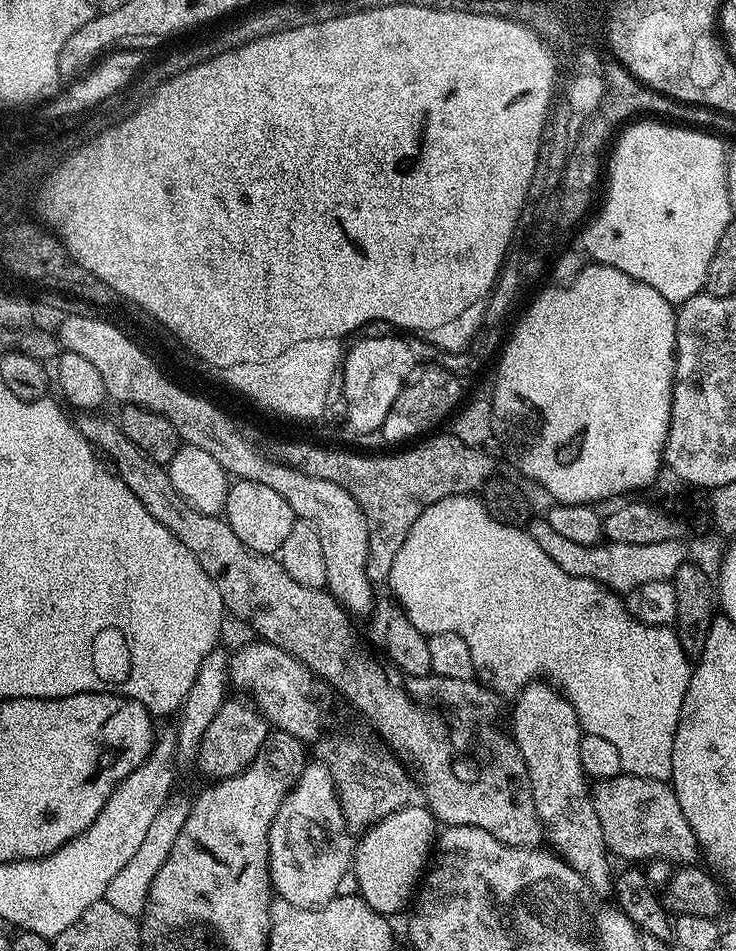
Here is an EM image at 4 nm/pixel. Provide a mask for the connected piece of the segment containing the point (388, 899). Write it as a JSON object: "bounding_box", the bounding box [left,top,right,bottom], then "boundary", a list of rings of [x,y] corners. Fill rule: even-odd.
{"bounding_box":[350,802,438,914],"boundary":[[[415,802],[409,803],[403,808],[394,810],[394,814],[386,814],[377,824],[372,825],[363,833],[361,840],[354,844],[354,859],[350,869],[351,875],[356,875],[358,895],[361,900],[369,904],[375,912],[393,914],[400,912],[413,899],[418,888],[418,881],[426,871],[426,865],[430,860],[430,853],[434,847],[434,841],[438,835],[438,821],[427,807]]]}

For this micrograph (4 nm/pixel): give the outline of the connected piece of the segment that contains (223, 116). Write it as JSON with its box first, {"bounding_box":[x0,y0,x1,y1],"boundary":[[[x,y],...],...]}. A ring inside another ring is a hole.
{"bounding_box":[44,2,550,361],"boundary":[[[401,2],[401,4],[399,4],[399,6],[397,6],[397,7],[389,7],[389,8],[384,8],[384,10],[383,10],[383,11],[382,11],[382,12],[368,12],[368,16],[351,16],[351,18],[349,18],[349,19],[348,19],[348,20],[336,20],[336,24],[320,24],[320,25],[319,25],[319,26],[317,26],[317,27],[316,27],[316,28],[309,28],[309,27],[308,27],[308,26],[302,26],[302,27],[301,27],[301,28],[295,28],[295,29],[294,29],[294,30],[286,30],[286,31],[285,31],[285,32],[279,32],[279,33],[278,33],[278,34],[270,34],[270,35],[269,35],[269,36],[267,36],[267,37],[266,37],[266,38],[262,38],[262,39],[261,39],[261,40],[255,40],[255,41],[254,41],[254,42],[250,42],[250,43],[249,43],[249,44],[247,44],[247,45],[246,45],[246,46],[242,46],[242,47],[241,47],[241,48],[235,48],[235,49],[234,49],[234,50],[230,50],[230,51],[229,51],[229,52],[227,52],[227,53],[226,53],[226,54],[218,54],[218,55],[217,55],[217,56],[215,56],[215,57],[214,57],[214,58],[210,58],[210,59],[209,59],[209,60],[207,60],[207,61],[206,61],[206,62],[202,62],[202,63],[201,63],[201,64],[200,64],[200,67],[198,67],[198,68],[188,68],[188,69],[186,69],[186,71],[184,71],[184,73],[183,73],[183,75],[178,75],[178,76],[169,76],[169,77],[167,77],[167,79],[165,79],[165,80],[164,80],[164,81],[163,81],[163,82],[164,82],[164,83],[165,83],[165,84],[164,84],[164,85],[162,85],[162,86],[161,86],[161,88],[160,88],[160,89],[158,89],[158,90],[157,90],[157,92],[156,92],[156,93],[154,93],[154,94],[153,94],[153,96],[152,96],[152,100],[148,100],[148,101],[146,101],[146,102],[145,102],[145,104],[144,104],[144,108],[140,108],[140,109],[138,109],[138,110],[137,110],[137,112],[136,112],[136,116],[131,116],[131,115],[129,115],[129,116],[128,116],[128,117],[127,117],[127,121],[128,121],[128,124],[127,124],[127,126],[126,126],[126,127],[124,127],[124,128],[116,128],[116,132],[115,132],[115,133],[114,133],[114,134],[109,134],[109,136],[104,136],[104,137],[102,137],[102,139],[101,139],[101,141],[100,141],[100,143],[99,143],[99,144],[100,144],[100,147],[99,147],[99,148],[97,148],[97,149],[96,149],[96,151],[95,151],[95,153],[94,153],[94,154],[93,154],[93,155],[91,155],[91,156],[80,156],[80,157],[79,157],[79,158],[78,158],[78,159],[76,159],[76,160],[75,160],[75,161],[69,161],[69,165],[68,165],[68,166],[66,166],[66,170],[65,170],[65,171],[64,171],[64,178],[63,178],[63,181],[62,181],[62,188],[63,188],[63,187],[64,187],[64,190],[62,190],[62,189],[59,189],[59,190],[58,190],[58,191],[56,191],[56,190],[55,190],[55,189],[53,189],[53,190],[51,190],[51,192],[44,192],[44,211],[45,211],[45,212],[47,212],[47,213],[48,213],[48,212],[51,212],[51,213],[52,213],[52,224],[54,224],[54,223],[56,223],[56,222],[57,222],[57,223],[61,223],[61,225],[62,225],[62,227],[63,227],[63,228],[65,228],[65,229],[67,229],[67,232],[66,232],[66,234],[67,234],[67,236],[68,236],[68,248],[72,248],[72,249],[74,249],[74,250],[75,250],[75,252],[76,252],[76,257],[77,257],[77,258],[79,258],[79,260],[82,260],[82,261],[84,261],[84,262],[85,262],[85,263],[87,263],[87,264],[89,264],[89,265],[90,265],[90,266],[91,266],[91,267],[93,267],[93,271],[96,271],[96,273],[98,273],[98,275],[99,275],[99,276],[100,276],[100,277],[102,277],[102,279],[104,279],[104,280],[108,280],[108,283],[110,283],[110,284],[111,284],[111,285],[112,285],[112,286],[113,286],[113,288],[120,288],[120,289],[122,289],[122,290],[123,290],[123,291],[124,291],[124,295],[128,295],[128,296],[132,296],[132,299],[133,299],[133,300],[134,300],[134,301],[136,301],[136,302],[139,302],[139,303],[142,303],[142,305],[143,305],[143,307],[145,307],[145,309],[148,309],[148,310],[149,310],[149,312],[151,312],[151,313],[155,313],[155,315],[157,315],[157,317],[158,317],[158,319],[159,319],[159,320],[164,320],[164,322],[165,322],[165,323],[166,323],[166,324],[167,324],[167,325],[170,325],[170,326],[172,326],[172,327],[174,327],[174,332],[175,332],[175,333],[176,333],[176,334],[178,334],[178,335],[180,335],[180,336],[184,336],[184,339],[187,339],[187,340],[188,340],[188,341],[189,341],[189,343],[190,343],[190,344],[192,344],[192,345],[193,345],[193,347],[196,347],[196,349],[197,349],[197,351],[201,351],[201,352],[203,352],[203,354],[204,354],[204,357],[206,357],[206,358],[207,358],[207,360],[213,360],[213,361],[216,361],[216,360],[264,360],[264,359],[265,359],[265,358],[267,358],[267,356],[268,356],[268,352],[280,352],[280,351],[282,351],[282,350],[283,350],[283,348],[284,348],[284,344],[292,344],[292,343],[293,343],[293,342],[299,342],[299,341],[300,341],[300,339],[301,339],[301,338],[302,338],[302,337],[304,337],[304,336],[332,336],[332,331],[333,331],[333,330],[342,330],[342,331],[343,331],[343,332],[345,332],[345,334],[356,334],[356,333],[359,333],[359,330],[360,330],[360,325],[361,325],[361,324],[369,324],[369,322],[370,322],[370,321],[371,321],[371,320],[380,320],[380,319],[384,319],[384,320],[385,320],[385,321],[386,321],[386,322],[390,322],[390,323],[391,323],[391,324],[393,324],[393,325],[394,325],[394,326],[397,326],[397,324],[399,324],[399,323],[400,323],[400,322],[410,322],[410,323],[411,323],[411,324],[429,324],[429,323],[430,323],[430,322],[443,322],[443,321],[444,321],[444,320],[448,320],[448,319],[451,319],[451,317],[452,317],[452,316],[453,316],[453,315],[454,315],[454,314],[455,314],[455,312],[460,312],[460,307],[461,307],[461,306],[462,306],[462,305],[464,305],[464,304],[468,304],[468,303],[470,303],[470,298],[475,298],[475,297],[476,297],[476,296],[477,296],[477,294],[478,294],[478,293],[479,293],[479,292],[480,292],[480,291],[481,291],[481,290],[482,290],[482,288],[483,288],[483,287],[484,287],[484,286],[486,286],[486,285],[487,285],[487,284],[489,284],[489,283],[490,283],[490,281],[492,281],[492,279],[494,279],[494,278],[495,278],[495,276],[496,276],[496,274],[495,274],[495,272],[494,272],[494,269],[496,269],[496,264],[500,264],[500,252],[504,252],[504,240],[508,240],[508,232],[512,232],[512,220],[516,220],[516,208],[520,208],[520,196],[524,196],[524,184],[528,184],[528,176],[532,176],[532,156],[536,156],[536,136],[540,136],[540,120],[544,120],[544,100],[548,100],[548,97],[549,97],[549,89],[550,89],[550,86],[549,86],[549,76],[548,76],[548,74],[549,74],[549,68],[550,68],[550,65],[548,65],[548,52],[547,52],[547,51],[546,51],[546,49],[545,49],[545,48],[539,48],[539,47],[538,47],[538,45],[537,45],[537,44],[535,44],[535,38],[536,38],[536,36],[530,36],[530,34],[529,34],[529,33],[528,33],[528,32],[524,32],[524,28],[516,28],[516,24],[508,24],[508,23],[505,23],[505,15],[504,15],[504,14],[496,14],[496,16],[487,16],[487,14],[486,14],[486,13],[484,13],[484,12],[459,12],[459,10],[458,10],[458,9],[456,9],[456,8],[447,8],[447,6],[441,6],[441,7],[439,7],[439,8],[427,8],[427,7],[426,7],[426,6],[425,6],[425,5],[424,5],[424,4],[423,4],[423,3],[422,3],[422,2],[416,2],[416,4],[408,4],[408,2]]]}

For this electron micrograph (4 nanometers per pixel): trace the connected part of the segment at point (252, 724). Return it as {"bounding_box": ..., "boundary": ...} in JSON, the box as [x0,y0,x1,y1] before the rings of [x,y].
{"bounding_box":[196,699,270,780],"boundary":[[[226,699],[201,738],[196,766],[210,776],[209,779],[217,780],[233,776],[252,764],[259,757],[261,753],[259,750],[263,746],[268,732],[270,733],[270,726],[265,718],[249,701],[240,699]]]}

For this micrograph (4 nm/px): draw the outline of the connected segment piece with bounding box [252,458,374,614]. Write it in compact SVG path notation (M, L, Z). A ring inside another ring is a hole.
M269 458L260 472L252 472L254 478L260 478L262 486L270 486L270 490L278 490L286 502L294 510L297 518L304 520L322 538L322 554L326 557L326 588L336 603L349 613L360 612L368 599L373 599L373 585L364 576L366 558L368 557L368 531L366 518L362 518L362 510L358 502L342 486L334 482L326 482L322 478L310 478L310 474L288 474L278 472L278 462Z

